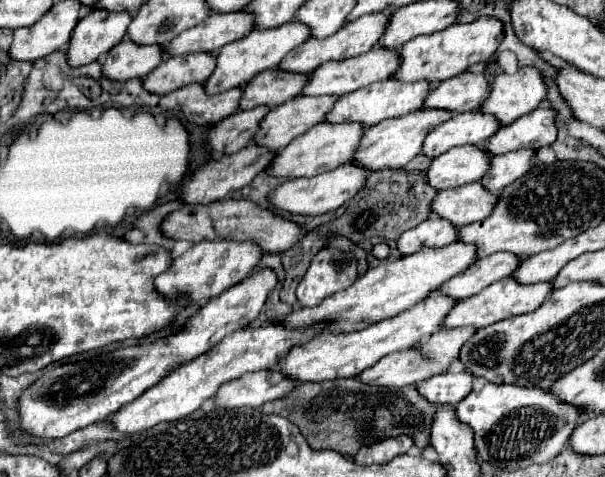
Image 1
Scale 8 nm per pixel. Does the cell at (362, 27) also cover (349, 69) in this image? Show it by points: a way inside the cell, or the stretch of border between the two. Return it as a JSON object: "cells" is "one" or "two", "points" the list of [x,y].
{"cells":"two","points":[[308,75],[323,64],[332,61],[348,60],[355,56],[366,54],[377,45]]}

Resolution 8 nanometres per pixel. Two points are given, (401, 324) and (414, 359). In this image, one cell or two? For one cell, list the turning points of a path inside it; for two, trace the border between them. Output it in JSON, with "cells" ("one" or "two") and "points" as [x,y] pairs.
{"cells":"two","points":[[356,377],[363,370],[374,366],[383,356],[388,356],[397,350],[412,349]]}

